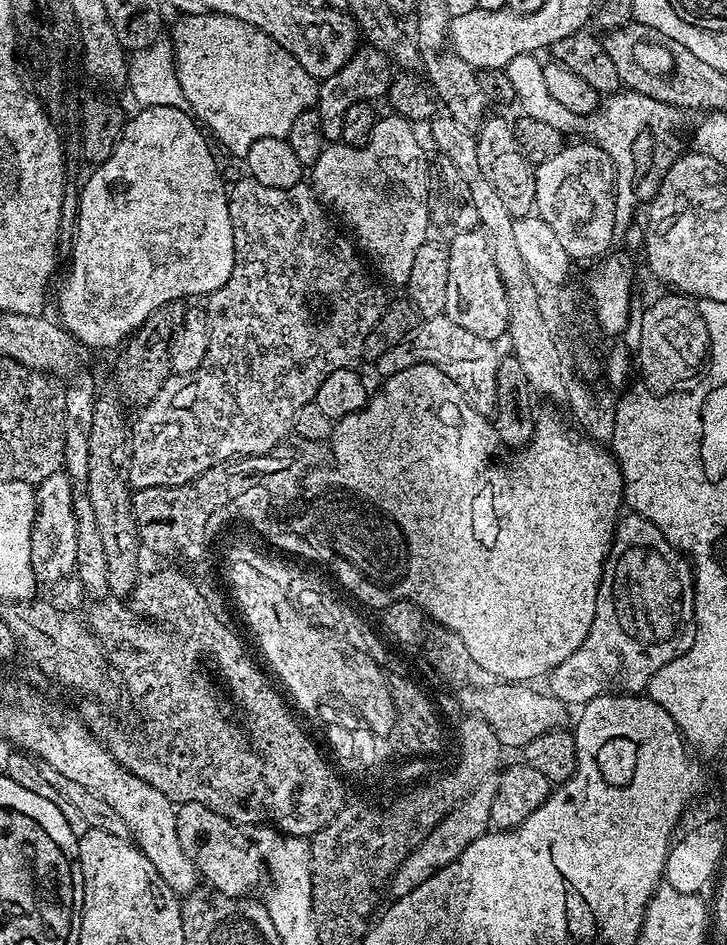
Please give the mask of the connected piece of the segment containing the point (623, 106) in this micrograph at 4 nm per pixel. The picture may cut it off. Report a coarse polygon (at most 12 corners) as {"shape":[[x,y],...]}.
{"shape":[[537,57],[507,66],[525,116],[585,132],[610,158],[623,234],[677,149],[681,113],[621,90],[586,117],[547,92]]}

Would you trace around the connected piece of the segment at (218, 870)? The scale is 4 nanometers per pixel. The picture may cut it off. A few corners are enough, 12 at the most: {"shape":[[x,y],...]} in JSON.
{"shape":[[176,808],[178,843],[215,891],[248,896],[261,849],[222,814]]}

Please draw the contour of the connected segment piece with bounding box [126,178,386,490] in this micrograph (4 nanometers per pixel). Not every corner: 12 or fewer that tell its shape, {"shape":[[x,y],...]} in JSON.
{"shape":[[227,189],[202,366],[131,421],[133,489],[295,429],[386,307],[315,191]]}

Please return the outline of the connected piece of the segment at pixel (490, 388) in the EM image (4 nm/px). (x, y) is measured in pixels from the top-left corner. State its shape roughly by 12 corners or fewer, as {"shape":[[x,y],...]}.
{"shape":[[447,316],[424,320],[374,368],[433,364],[474,410],[496,410],[493,341]]}

